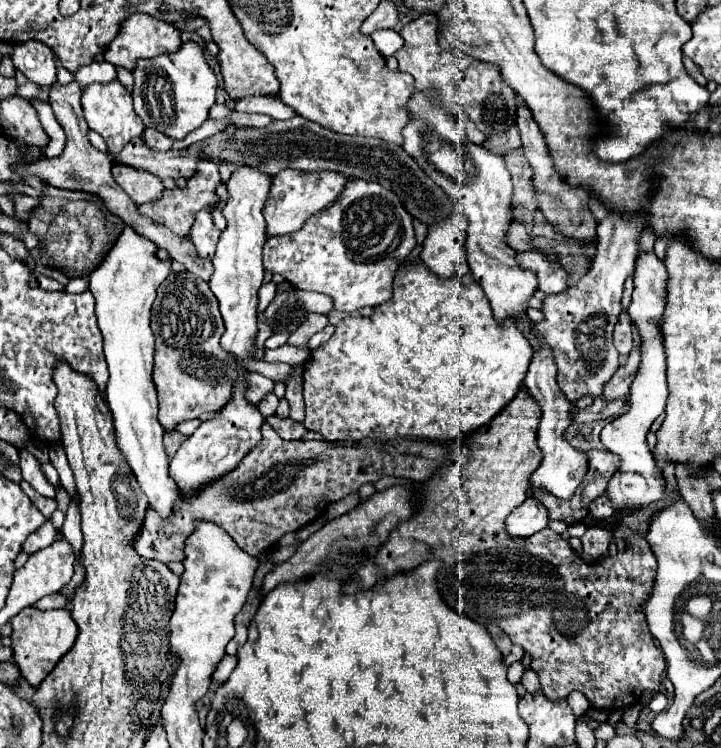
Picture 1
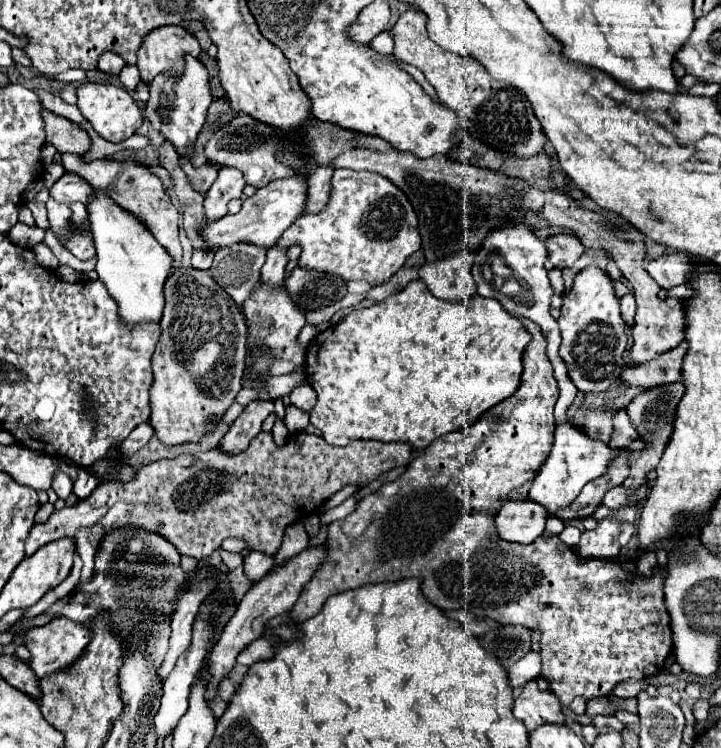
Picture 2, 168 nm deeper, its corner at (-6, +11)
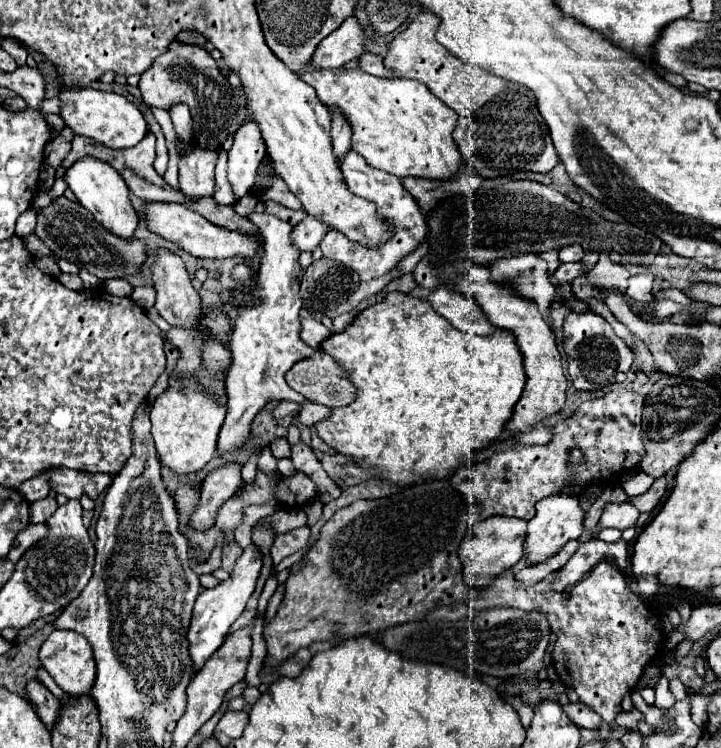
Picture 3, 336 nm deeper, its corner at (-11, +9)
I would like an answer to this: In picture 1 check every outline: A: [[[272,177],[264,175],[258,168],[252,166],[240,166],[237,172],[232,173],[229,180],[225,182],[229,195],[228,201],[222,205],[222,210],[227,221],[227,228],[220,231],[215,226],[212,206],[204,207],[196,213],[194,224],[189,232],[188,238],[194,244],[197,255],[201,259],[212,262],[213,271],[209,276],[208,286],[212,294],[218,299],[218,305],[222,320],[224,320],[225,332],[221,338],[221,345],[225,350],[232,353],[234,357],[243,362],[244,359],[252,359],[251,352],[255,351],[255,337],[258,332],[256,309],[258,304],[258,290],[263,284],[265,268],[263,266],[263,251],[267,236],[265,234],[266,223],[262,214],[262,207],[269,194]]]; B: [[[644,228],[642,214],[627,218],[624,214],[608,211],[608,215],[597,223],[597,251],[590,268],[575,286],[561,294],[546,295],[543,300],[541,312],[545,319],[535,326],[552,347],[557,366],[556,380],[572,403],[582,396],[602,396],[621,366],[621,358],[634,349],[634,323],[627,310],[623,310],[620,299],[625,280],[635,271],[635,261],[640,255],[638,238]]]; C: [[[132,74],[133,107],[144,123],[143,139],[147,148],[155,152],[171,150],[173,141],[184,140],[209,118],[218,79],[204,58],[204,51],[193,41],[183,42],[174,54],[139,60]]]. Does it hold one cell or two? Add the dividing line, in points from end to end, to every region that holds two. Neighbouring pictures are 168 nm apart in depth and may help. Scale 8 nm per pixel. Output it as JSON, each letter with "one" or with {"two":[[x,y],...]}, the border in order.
{"A":{"two":[[221,231],[215,246],[211,260]]},"B":{"two":[[622,309],[615,321],[612,337],[612,343],[620,358]]},"C":{"two":[[145,129],[154,127],[173,140]]}}

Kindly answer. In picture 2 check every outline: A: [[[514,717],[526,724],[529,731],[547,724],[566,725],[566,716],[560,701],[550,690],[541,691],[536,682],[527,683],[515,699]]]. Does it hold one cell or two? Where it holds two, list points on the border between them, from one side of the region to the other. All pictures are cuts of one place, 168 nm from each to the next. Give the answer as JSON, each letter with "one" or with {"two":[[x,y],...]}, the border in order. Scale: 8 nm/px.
{"A":"one"}

